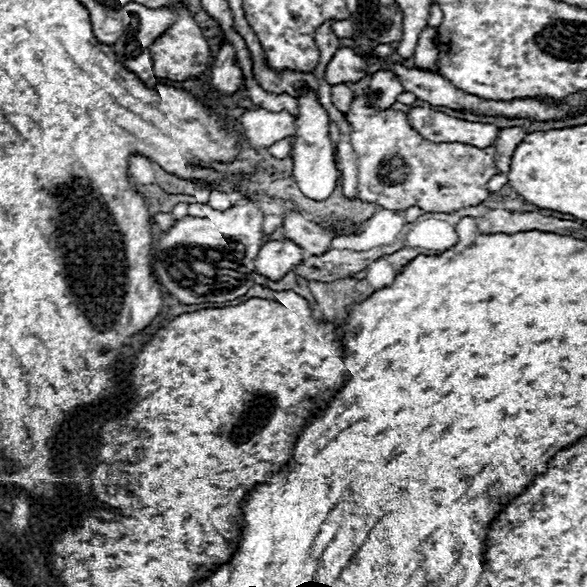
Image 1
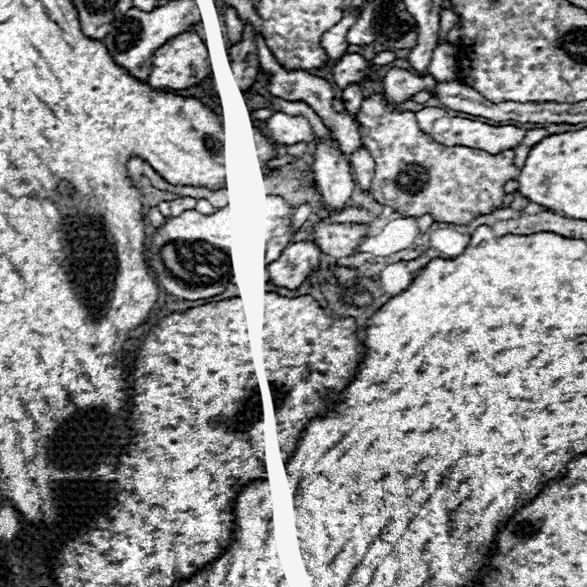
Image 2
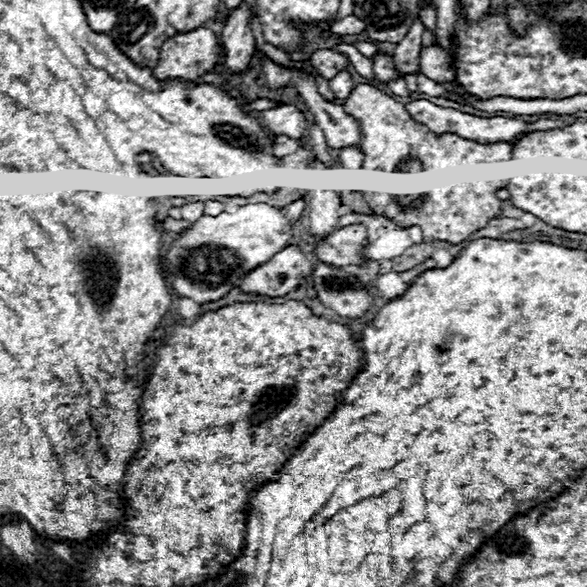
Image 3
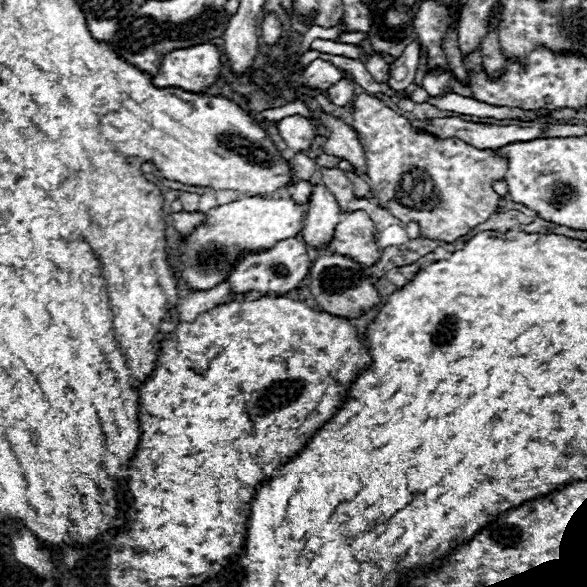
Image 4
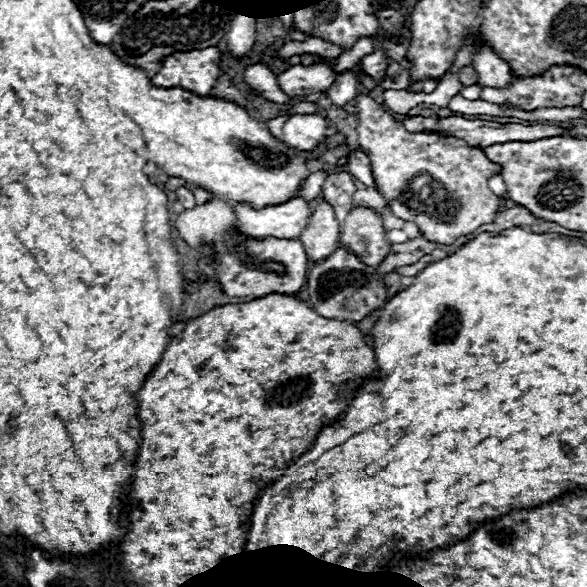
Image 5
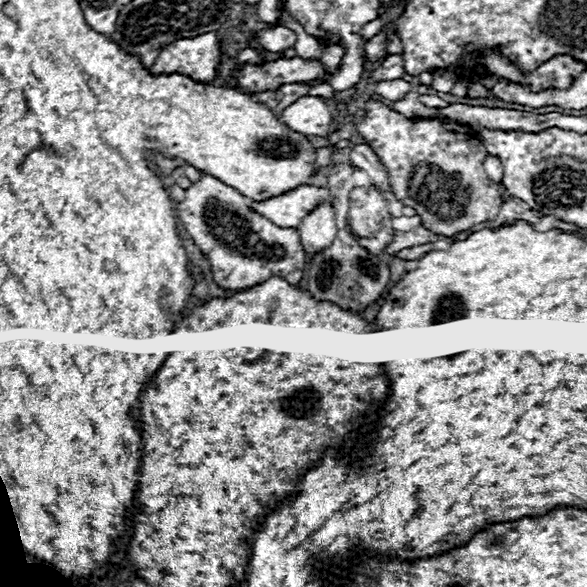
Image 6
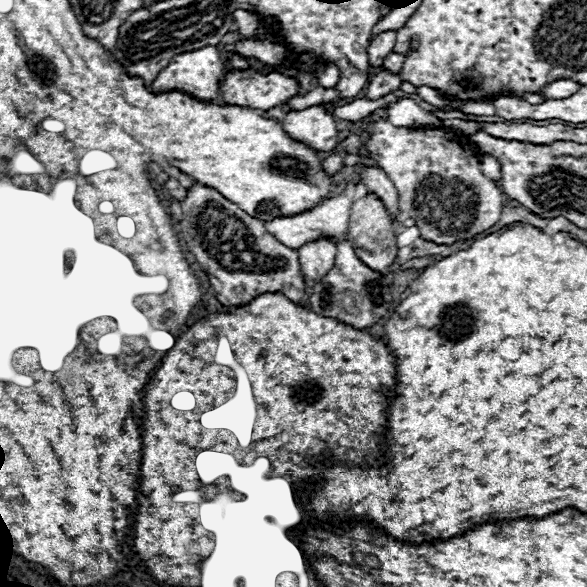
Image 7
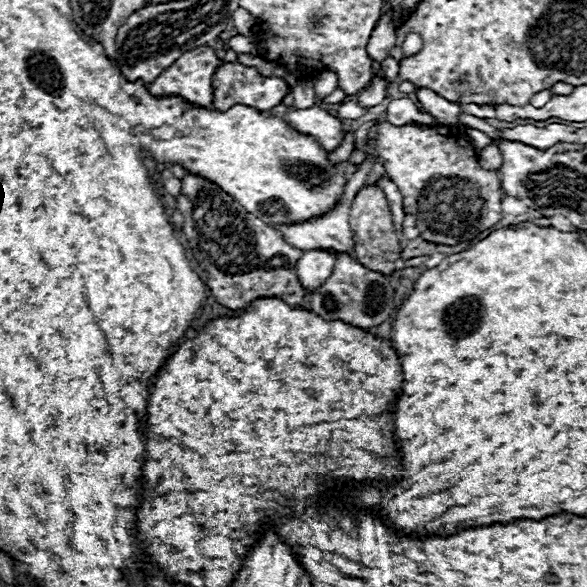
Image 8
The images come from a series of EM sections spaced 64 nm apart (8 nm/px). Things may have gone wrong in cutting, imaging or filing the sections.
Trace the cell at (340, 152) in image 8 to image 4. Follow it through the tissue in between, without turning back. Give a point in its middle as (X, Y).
(303, 191)

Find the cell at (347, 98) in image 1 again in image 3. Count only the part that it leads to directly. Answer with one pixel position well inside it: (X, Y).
(342, 85)

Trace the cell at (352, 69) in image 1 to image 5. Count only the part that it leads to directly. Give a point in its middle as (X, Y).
(302, 80)

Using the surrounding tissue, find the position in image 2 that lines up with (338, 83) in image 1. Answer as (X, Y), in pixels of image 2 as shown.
(351, 88)

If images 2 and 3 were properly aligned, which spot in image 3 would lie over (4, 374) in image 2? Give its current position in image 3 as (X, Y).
(13, 380)

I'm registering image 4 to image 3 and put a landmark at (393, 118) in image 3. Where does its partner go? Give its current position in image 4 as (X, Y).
(394, 128)

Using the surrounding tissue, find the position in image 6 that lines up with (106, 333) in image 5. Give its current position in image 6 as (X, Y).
(106, 327)

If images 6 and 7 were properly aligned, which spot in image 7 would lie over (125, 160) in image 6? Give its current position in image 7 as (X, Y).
(126, 175)

